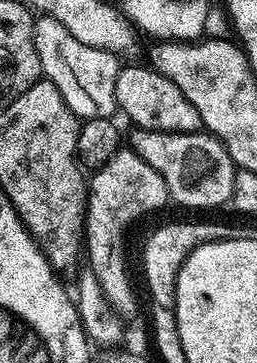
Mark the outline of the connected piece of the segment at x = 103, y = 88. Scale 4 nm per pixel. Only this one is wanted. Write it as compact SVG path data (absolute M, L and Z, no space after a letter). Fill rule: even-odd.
M38 16L34 20L33 38L44 80L55 83L55 87L59 87L59 95L63 95L67 107L78 119L113 117L118 112L115 99L115 79L119 68L118 54L99 51L99 47L87 47L84 43L79 43L79 39L75 39L75 35L71 35L71 31L63 27L63 23L55 23L55 19L50 17Z

